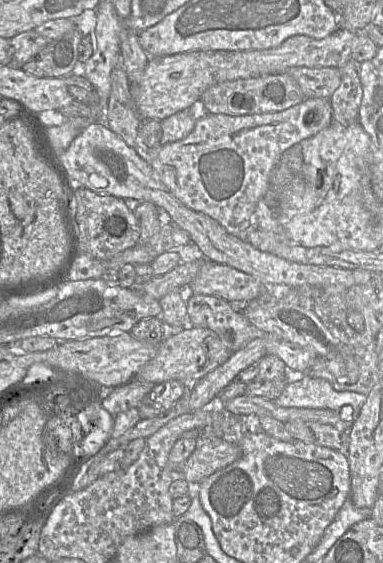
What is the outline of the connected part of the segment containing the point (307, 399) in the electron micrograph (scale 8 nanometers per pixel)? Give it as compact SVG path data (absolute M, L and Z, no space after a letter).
M288 372L288 385L274 401L281 408L330 409L340 412L343 406L353 408L353 423L358 418L367 396L354 391L336 391L322 378L313 378L302 372Z

